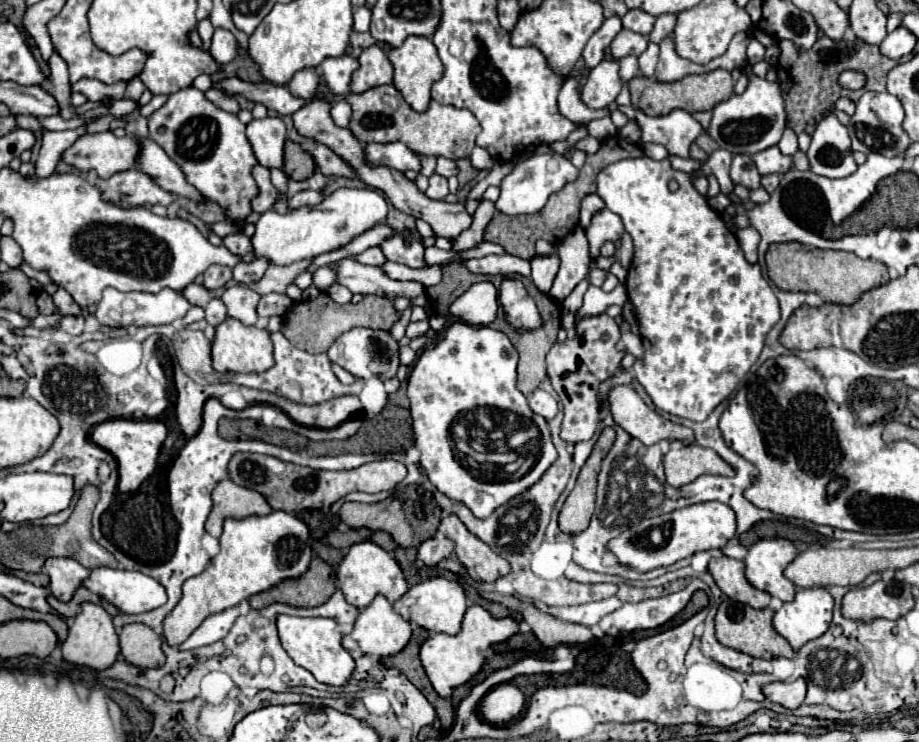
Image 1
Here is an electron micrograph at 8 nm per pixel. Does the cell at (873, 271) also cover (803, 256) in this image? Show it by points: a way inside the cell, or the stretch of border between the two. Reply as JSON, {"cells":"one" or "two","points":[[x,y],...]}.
{"cells":"one","points":[[837,276]]}

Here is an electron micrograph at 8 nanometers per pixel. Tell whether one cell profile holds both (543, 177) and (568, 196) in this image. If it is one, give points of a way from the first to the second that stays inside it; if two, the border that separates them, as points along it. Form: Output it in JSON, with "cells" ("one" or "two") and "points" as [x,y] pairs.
{"cells":"two","points":[[496,211],[502,214],[509,214],[510,216],[540,212],[548,203],[552,194],[560,192],[565,185],[576,181],[579,169]]}

